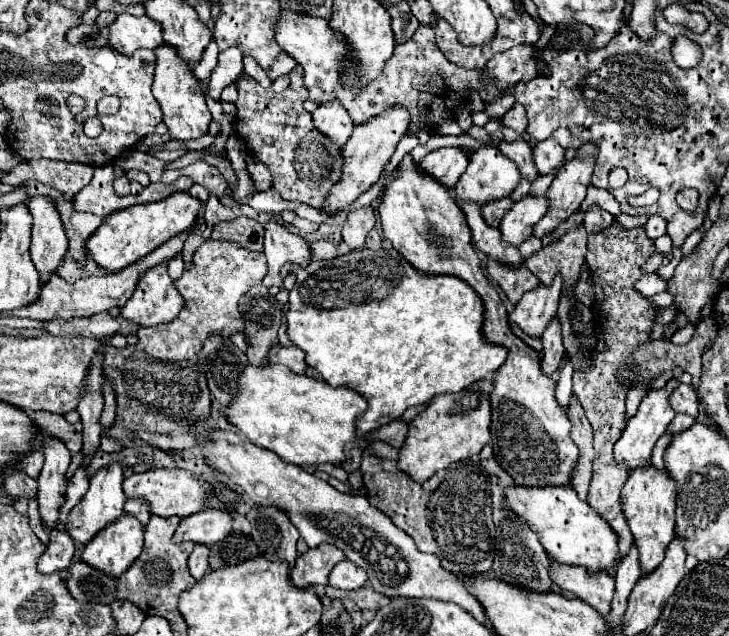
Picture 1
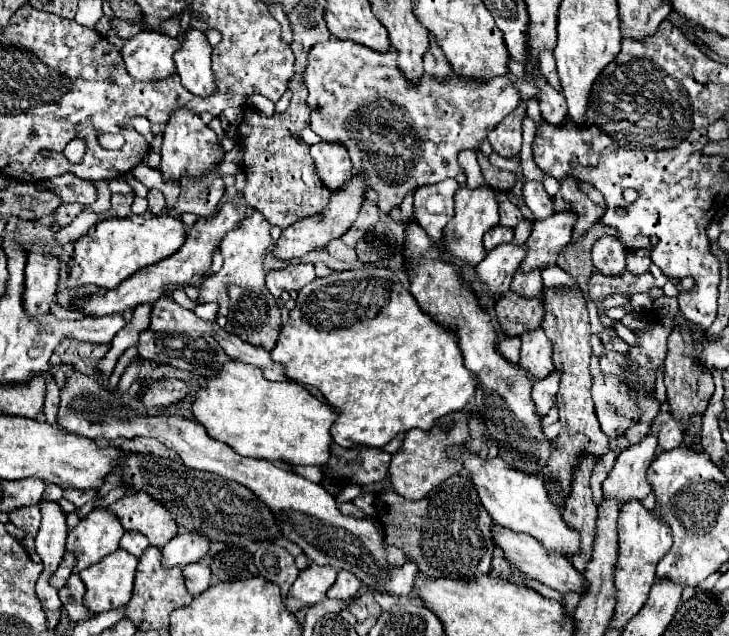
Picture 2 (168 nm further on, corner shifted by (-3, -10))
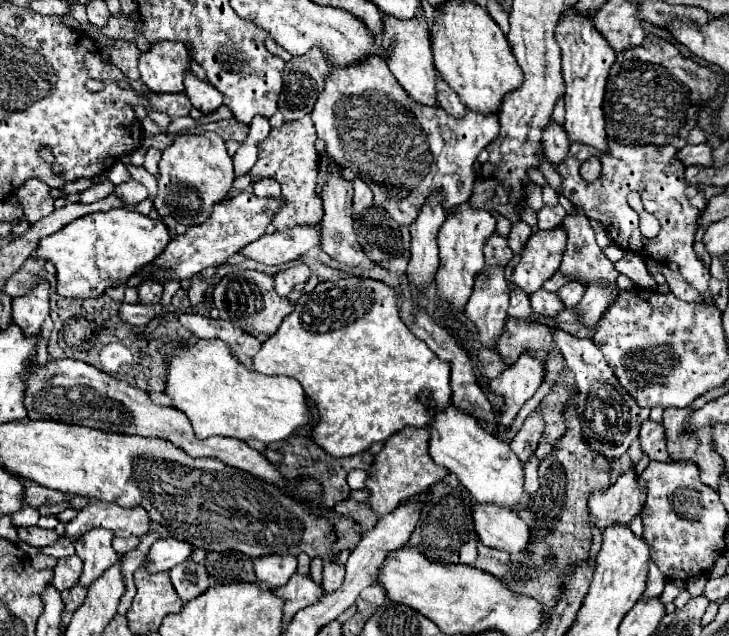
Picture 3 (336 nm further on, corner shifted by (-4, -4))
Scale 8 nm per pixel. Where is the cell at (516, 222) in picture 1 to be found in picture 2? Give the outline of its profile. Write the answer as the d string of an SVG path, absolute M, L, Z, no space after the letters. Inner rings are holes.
M501 244L495 250L487 252L485 260L475 268L479 282L485 286L483 292L491 298L499 298L509 290L511 278L515 270L519 268L521 260L525 258L527 246L515 246L511 244Z

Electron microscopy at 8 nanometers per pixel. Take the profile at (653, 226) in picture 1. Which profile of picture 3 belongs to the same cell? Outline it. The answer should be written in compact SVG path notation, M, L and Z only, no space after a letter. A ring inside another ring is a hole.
M626 252L626 256L616 262L616 270L620 274L626 274L634 284L638 284L642 288L648 288L648 290L654 290L656 288L656 282L652 280L652 276L646 270L644 258L638 256L638 254Z

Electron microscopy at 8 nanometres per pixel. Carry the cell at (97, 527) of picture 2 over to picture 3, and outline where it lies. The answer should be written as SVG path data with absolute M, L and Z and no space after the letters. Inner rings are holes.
M92 528L76 540L76 554L84 562L80 584L92 584L92 580L96 580L106 568L110 568L118 560L118 554L112 548L112 538L114 532L106 528Z

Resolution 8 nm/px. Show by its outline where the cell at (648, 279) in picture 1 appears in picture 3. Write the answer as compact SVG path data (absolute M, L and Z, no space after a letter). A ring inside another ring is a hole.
M568 282L564 284L560 290L558 290L558 296L560 300L564 302L564 306L568 308L574 308L586 294L586 286L582 282Z

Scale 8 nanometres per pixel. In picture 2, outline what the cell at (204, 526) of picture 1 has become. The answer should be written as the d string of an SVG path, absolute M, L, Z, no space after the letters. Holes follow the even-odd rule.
M179 530L177 536L171 538L167 546L163 546L161 566L173 568L173 566L187 566L187 564L199 562L209 552L209 546L211 542L207 542L205 536L199 536L187 530Z

